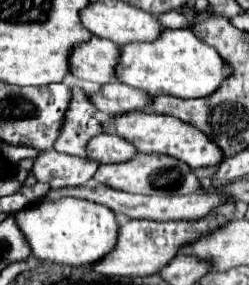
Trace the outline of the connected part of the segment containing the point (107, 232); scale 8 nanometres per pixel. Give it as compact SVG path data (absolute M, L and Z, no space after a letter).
M60 198L54 202L44 200L38 206L16 212L16 222L28 238L34 258L74 268L94 266L100 258L108 256L108 252L116 248L116 234L120 226L112 210L80 198Z

